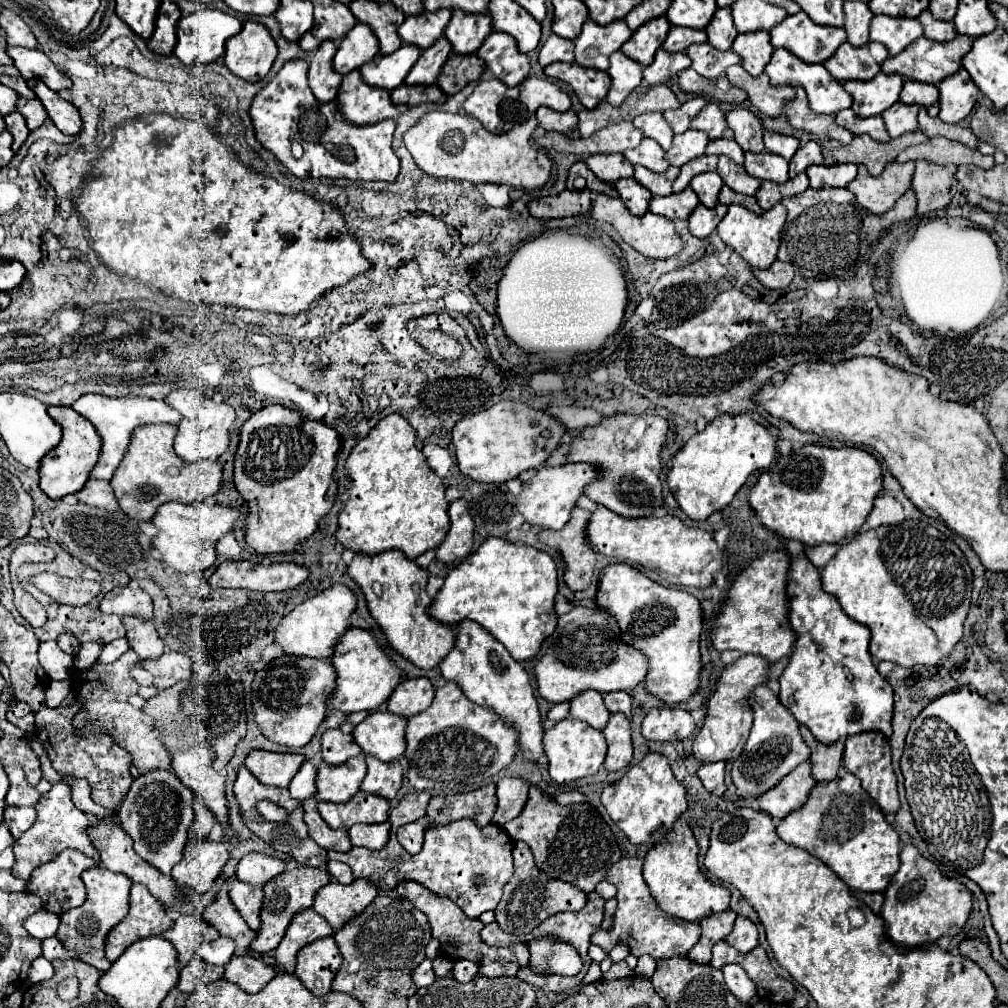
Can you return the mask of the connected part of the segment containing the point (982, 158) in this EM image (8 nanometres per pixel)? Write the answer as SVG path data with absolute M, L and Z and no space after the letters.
M934 137L926 143L914 145L904 149L896 161L906 163L906 161L918 161L924 159L934 165L964 165L964 163L974 163L982 169L990 169L994 165L994 157L982 155L978 149L970 149L966 145L958 145L956 141L948 141L942 137Z

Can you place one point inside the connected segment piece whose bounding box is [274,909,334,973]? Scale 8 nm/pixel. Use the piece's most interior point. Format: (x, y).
(307, 926)

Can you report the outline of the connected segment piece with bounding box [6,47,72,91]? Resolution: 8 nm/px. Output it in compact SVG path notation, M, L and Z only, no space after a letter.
M8 47L6 53L14 59L14 65L22 73L24 79L38 77L42 79L52 91L70 89L72 81L56 69L56 65L40 51L40 49L26 49L26 47Z

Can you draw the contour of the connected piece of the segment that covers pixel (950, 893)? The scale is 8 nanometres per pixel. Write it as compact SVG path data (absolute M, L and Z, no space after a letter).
M904 845L900 851L900 869L884 891L884 897L880 917L886 921L888 937L892 943L908 949L936 943L944 935L954 937L962 931L972 911L972 893L968 887L942 875L940 869L922 857L914 845Z

